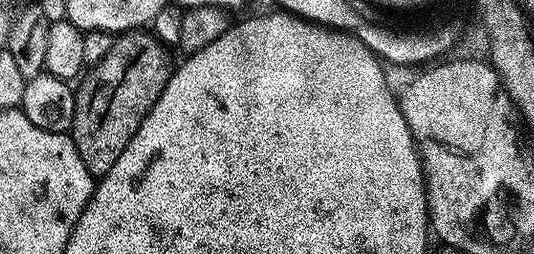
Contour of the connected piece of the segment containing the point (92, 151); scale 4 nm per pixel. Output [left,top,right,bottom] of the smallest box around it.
[69,31,172,179]

